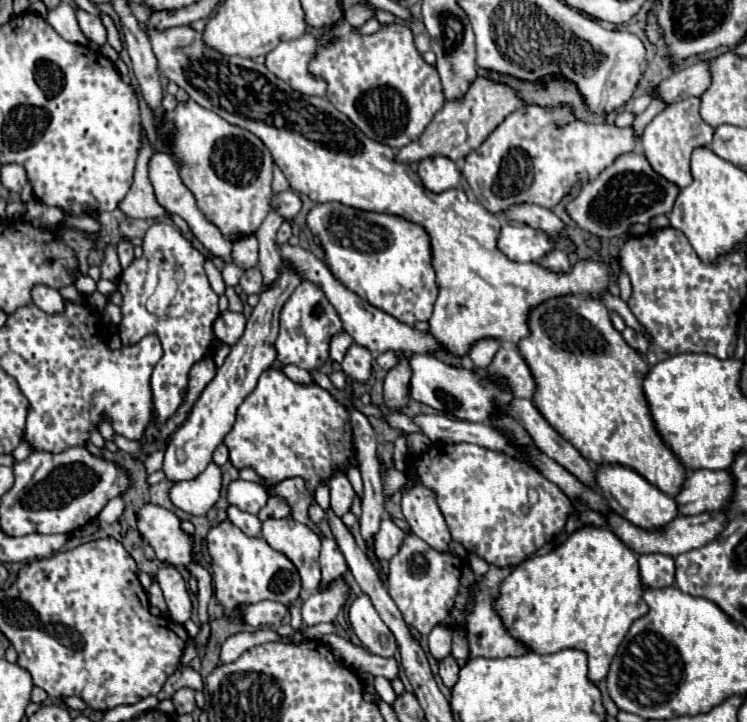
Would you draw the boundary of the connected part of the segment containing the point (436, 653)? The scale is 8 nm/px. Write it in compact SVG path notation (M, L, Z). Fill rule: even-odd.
M434 627L428 635L428 647L436 661L446 659L452 653L452 629L450 627Z

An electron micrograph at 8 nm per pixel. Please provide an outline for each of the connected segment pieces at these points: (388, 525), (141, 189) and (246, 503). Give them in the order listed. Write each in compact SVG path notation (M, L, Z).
M382 519L382 527L378 531L378 543L374 543L374 551L378 551L378 559L392 559L404 543L404 531L390 519Z
M144 137L144 147L138 155L138 163L136 163L136 171L134 171L134 183L126 195L126 199L118 205L126 215L130 217L150 217L150 219L170 219L168 211L156 201L152 183L148 179L148 161L150 161L152 149L146 143Z
M238 479L238 481L232 481L228 487L228 501L240 507L242 511L256 515L268 503L268 493L258 483Z

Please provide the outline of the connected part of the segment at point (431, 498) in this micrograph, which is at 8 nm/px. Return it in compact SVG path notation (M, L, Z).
M407 470L408 491L402 495L402 513L414 535L438 551L448 551L450 531L436 503L436 493L416 481L416 471Z

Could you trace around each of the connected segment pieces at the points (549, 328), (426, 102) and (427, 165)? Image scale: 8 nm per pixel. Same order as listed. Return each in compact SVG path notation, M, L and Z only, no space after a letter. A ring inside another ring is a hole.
M566 295L566 299L550 299L550 303L542 303L542 307L536 307L534 315L530 315L530 329L532 335L522 339L522 343L518 343L518 349L538 383L534 401L544 419L568 443L572 443L584 459L592 461L594 465L624 465L640 473L662 493L676 497L684 489L688 469L662 441L650 415L650 407L642 387L650 365L612 327L606 305L576 295Z
M344 17L328 29L334 41L318 45L314 59L310 61L310 73L318 79L324 79L328 85L328 101L344 113L366 137L388 145L392 149L400 149L410 141L416 141L426 125L434 119L434 115L444 105L442 85L438 79L438 71L434 65L428 65L414 45L414 35L408 25L392 23L382 25L376 33L366 35L360 29L352 27Z
M430 157L420 161L418 175L426 189L432 193L444 193L448 189L456 189L460 185L460 173L454 161L446 157Z

